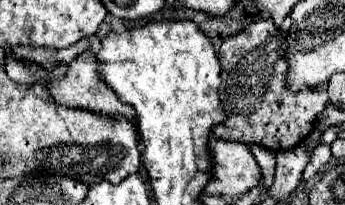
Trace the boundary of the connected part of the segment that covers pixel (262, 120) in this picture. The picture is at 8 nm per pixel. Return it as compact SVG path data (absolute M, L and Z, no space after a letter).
M256 19L248 23L246 29L242 29L238 35L228 37L220 51L218 61L222 67L222 81L228 81L228 95L224 97L224 109L228 113L226 121L220 123L216 129L212 129L214 137L224 141L240 141L246 145L264 145L272 151L286 151L292 147L298 147L306 141L310 131L314 129L314 123L318 121L318 115L328 105L328 91L326 89L302 89L298 93L292 93L286 85L286 37L280 33L280 29L270 19Z

